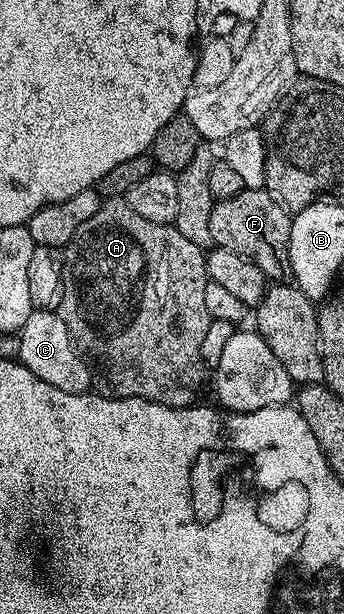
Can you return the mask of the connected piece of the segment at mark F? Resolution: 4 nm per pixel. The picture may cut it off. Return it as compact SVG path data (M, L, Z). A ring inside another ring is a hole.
M264 187L258 190L244 188L232 198L217 200L210 215L213 244L251 260L262 269L265 278L272 281L292 279L292 266L288 256L291 228L292 215L276 195Z

